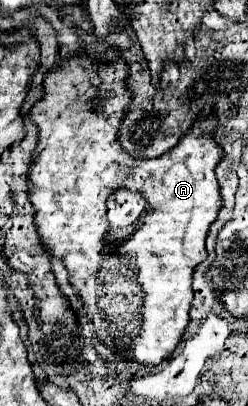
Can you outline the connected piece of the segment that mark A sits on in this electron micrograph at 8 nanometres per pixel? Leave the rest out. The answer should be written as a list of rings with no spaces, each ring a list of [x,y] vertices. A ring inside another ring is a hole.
[[[107,50],[101,56],[83,54],[59,60],[57,68],[45,74],[43,86],[45,96],[31,110],[31,120],[39,128],[39,150],[29,172],[37,232],[47,244],[49,258],[65,262],[69,282],[79,292],[85,312],[93,320],[103,344],[115,348],[119,354],[131,354],[141,365],[155,366],[175,350],[189,324],[193,300],[191,276],[197,264],[207,258],[207,230],[223,206],[215,178],[215,168],[225,158],[223,148],[213,140],[217,118],[209,116],[195,122],[181,142],[163,156],[139,160],[117,146],[117,130],[129,110],[133,92],[129,88],[129,66],[115,50]],[[119,186],[141,190],[151,208],[145,212],[143,224],[131,234],[129,242],[115,246],[105,242],[109,228],[105,202]]]

